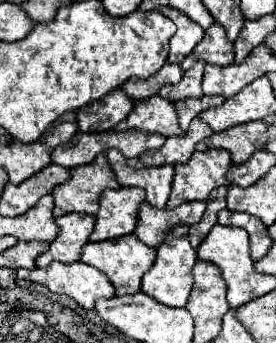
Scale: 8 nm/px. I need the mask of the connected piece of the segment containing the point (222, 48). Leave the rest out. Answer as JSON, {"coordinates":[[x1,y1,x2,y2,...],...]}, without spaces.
{"coordinates":[[213,24,205,30,203,40,193,48,193,52,183,60,181,68,189,70,197,60,205,60,215,66,229,66,233,64,233,44,227,40,223,26]]}

